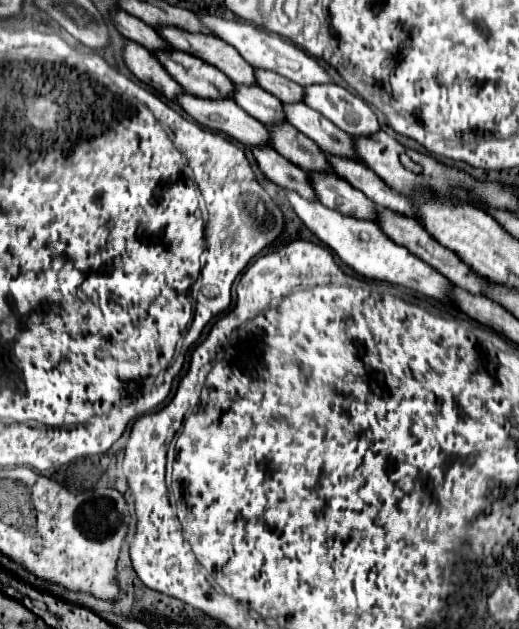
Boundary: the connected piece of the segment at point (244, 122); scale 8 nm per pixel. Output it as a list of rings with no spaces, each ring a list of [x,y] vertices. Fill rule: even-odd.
[[[182,94],[178,104],[202,126],[224,132],[244,146],[272,146],[270,130],[244,112],[234,100],[202,100],[190,94]]]

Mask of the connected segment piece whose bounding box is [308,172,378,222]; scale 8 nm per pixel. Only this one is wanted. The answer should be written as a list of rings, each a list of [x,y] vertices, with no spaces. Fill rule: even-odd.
[[[308,172],[308,176],[312,178],[312,188],[316,196],[330,210],[354,216],[358,220],[378,222],[378,206],[370,198],[366,198],[360,190],[352,188],[344,178],[336,174],[314,174],[314,172]]]

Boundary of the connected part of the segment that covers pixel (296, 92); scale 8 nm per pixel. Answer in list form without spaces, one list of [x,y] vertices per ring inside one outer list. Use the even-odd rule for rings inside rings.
[[[256,70],[256,74],[258,74],[260,88],[274,94],[284,104],[304,102],[304,88],[298,86],[296,82],[290,82],[288,78],[282,78],[282,76],[278,76],[274,72],[266,72],[266,70]]]

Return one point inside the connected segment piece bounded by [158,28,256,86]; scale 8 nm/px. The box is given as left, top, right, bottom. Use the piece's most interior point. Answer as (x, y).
(223, 56)

